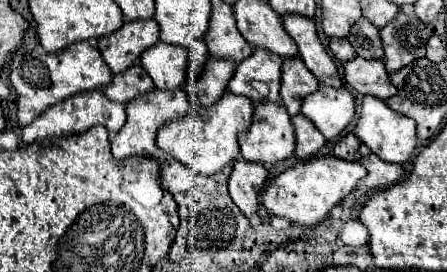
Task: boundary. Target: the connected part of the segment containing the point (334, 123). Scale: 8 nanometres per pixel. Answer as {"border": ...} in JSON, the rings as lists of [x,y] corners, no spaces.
{"border":[[[320,85],[302,101],[302,113],[330,141],[336,139],[354,117],[354,97],[346,87],[334,89]]]}

